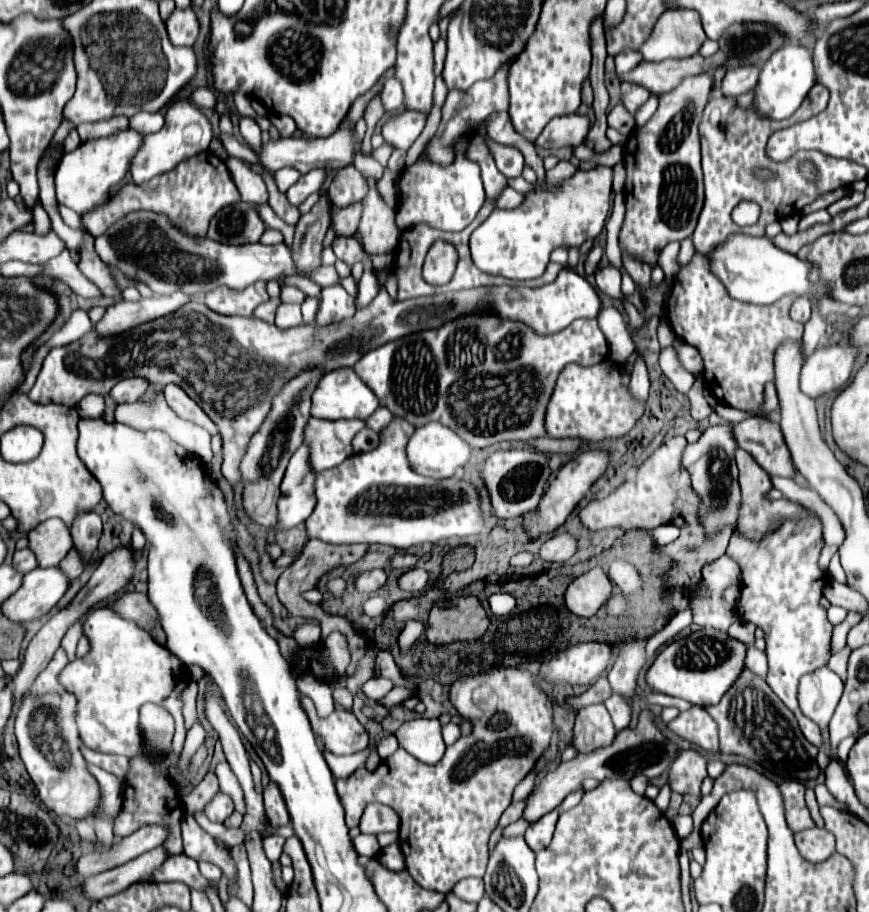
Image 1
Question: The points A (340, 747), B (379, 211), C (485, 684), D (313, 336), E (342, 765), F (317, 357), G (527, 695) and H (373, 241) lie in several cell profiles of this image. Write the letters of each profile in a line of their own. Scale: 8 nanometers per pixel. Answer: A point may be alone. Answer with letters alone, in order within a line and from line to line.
A
B H
C G
D F
E

